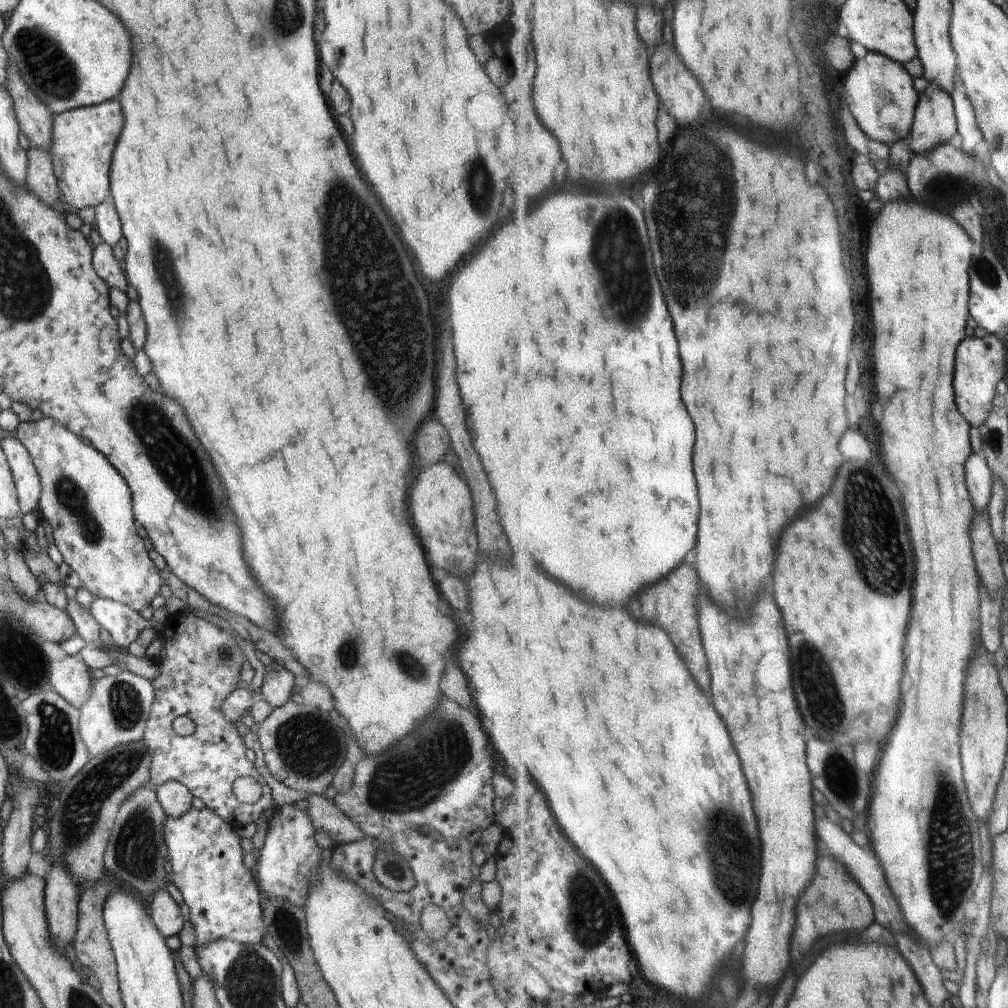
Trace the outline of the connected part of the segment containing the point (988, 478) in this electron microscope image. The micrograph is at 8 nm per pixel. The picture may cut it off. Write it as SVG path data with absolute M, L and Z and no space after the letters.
M974 453L974 456L970 458L970 464L966 464L966 472L968 472L968 484L970 484L970 492L974 496L976 508L980 512L989 510L993 499L995 474L994 470L990 468L988 460L979 453Z

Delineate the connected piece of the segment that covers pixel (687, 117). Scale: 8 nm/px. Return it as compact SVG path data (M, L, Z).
M668 42L654 50L654 82L658 84L658 94L662 96L666 108L678 118L678 122L688 126L688 124L700 120L702 108L706 104L704 86L698 82L694 72L686 66L686 62L680 56L680 52L676 50L676 46L672 46Z

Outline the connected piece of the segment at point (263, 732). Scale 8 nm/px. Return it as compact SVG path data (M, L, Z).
M288 701L280 708L273 708L272 714L255 728L258 740L264 753L264 761L270 774L288 788L298 790L298 792L308 792L315 795L325 794L328 786L333 782L338 768L344 764L346 758L346 735L340 726L332 720L332 714L320 712L318 708L298 705L293 701Z

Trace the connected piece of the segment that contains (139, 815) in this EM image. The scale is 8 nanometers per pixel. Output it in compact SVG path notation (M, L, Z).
M151 783L140 786L120 805L112 827L103 863L106 872L112 872L115 878L130 884L138 895L148 898L166 890L170 882L170 862L168 848L164 840L164 820L166 816L157 799Z

